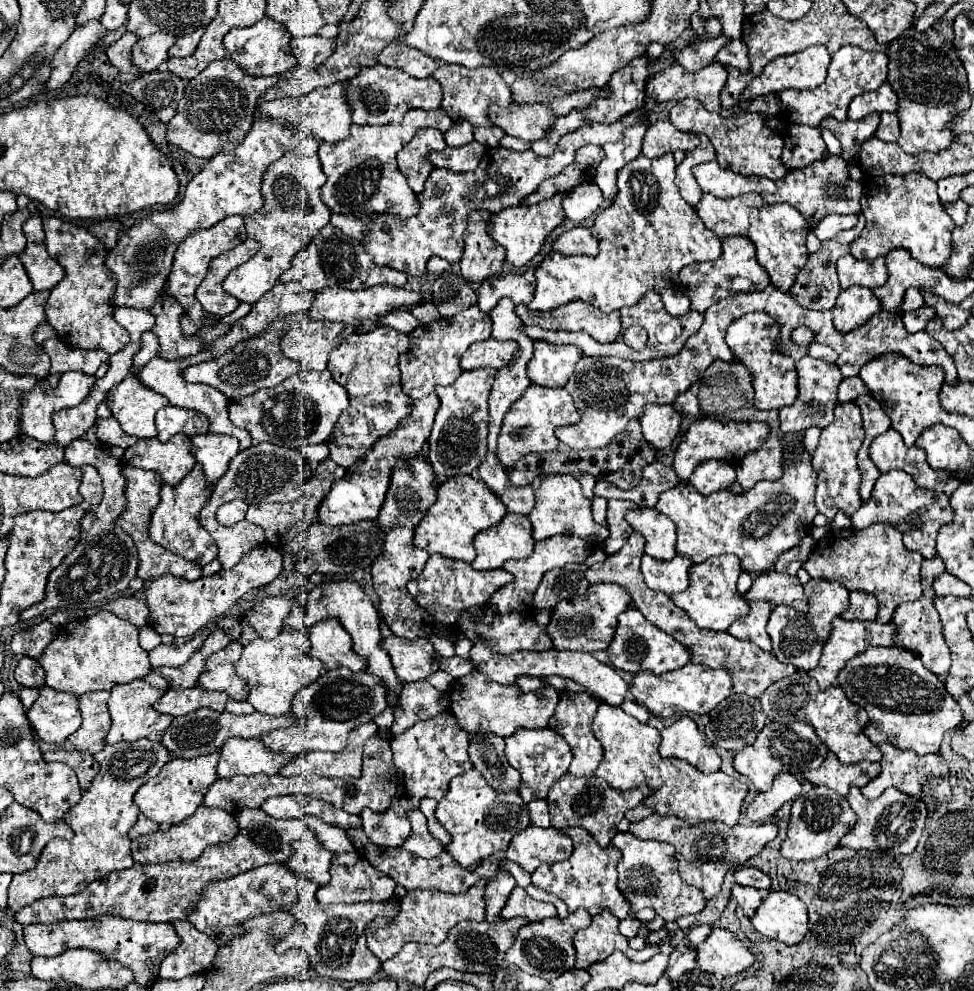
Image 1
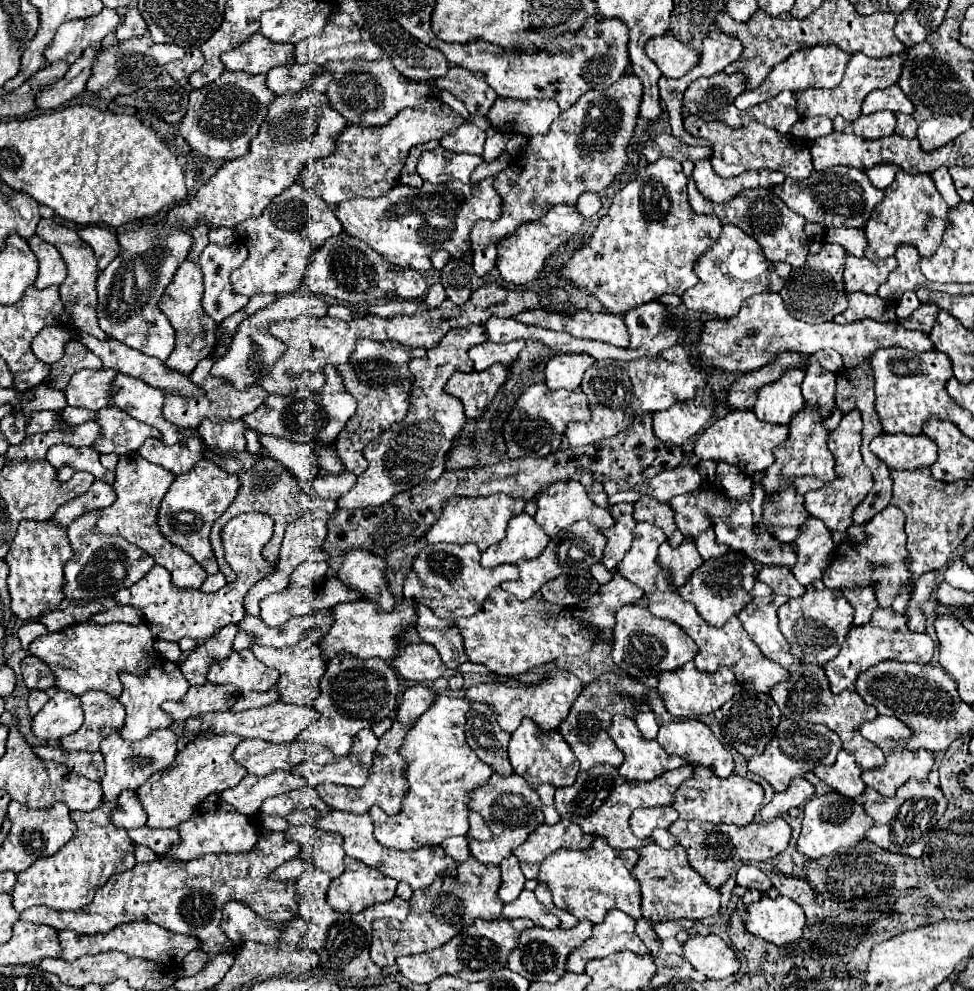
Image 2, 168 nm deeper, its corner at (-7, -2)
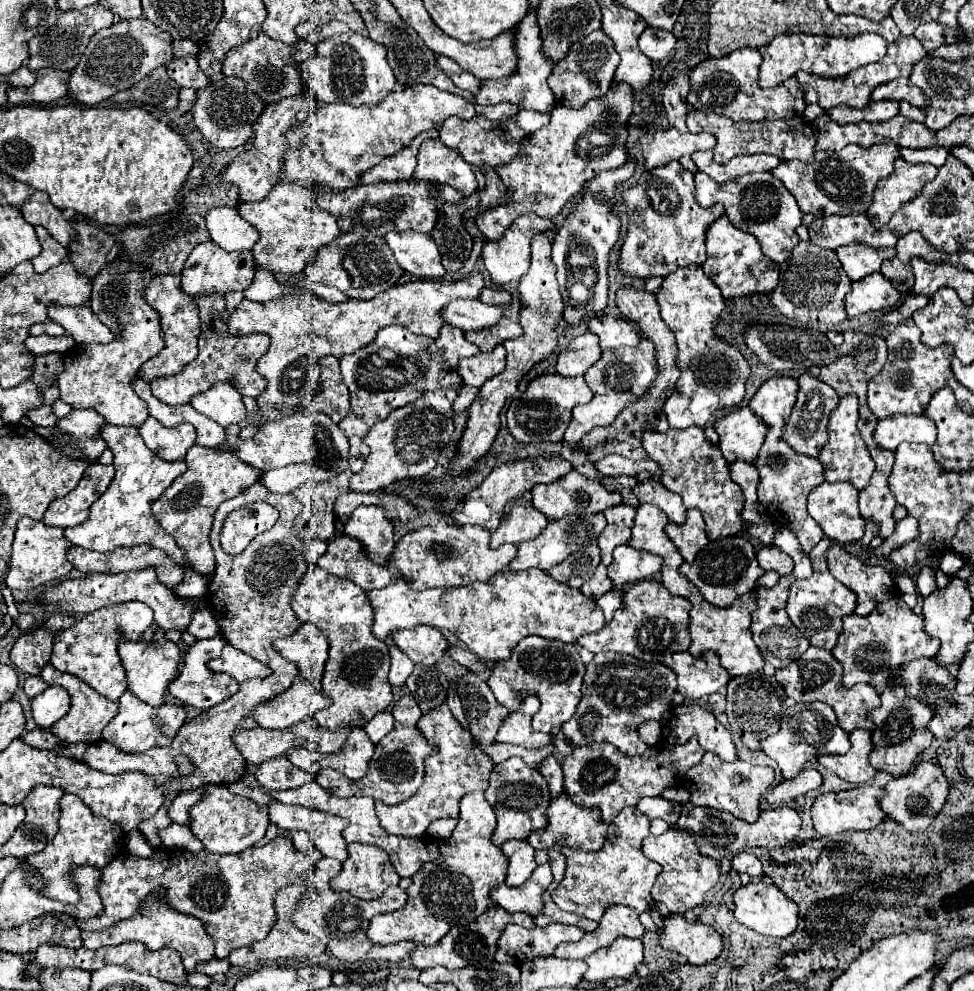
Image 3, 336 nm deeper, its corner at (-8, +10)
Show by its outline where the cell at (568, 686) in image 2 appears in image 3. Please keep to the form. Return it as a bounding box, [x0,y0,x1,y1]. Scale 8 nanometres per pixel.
[487,636,585,734]

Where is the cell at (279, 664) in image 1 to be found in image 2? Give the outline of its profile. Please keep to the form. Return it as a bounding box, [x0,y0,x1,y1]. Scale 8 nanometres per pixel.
[252,638,326,706]

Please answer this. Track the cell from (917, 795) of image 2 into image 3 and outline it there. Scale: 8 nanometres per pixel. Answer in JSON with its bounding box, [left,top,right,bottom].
[881,762,949,832]

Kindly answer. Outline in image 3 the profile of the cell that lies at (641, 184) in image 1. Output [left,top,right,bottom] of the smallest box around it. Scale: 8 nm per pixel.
[621,160,723,280]

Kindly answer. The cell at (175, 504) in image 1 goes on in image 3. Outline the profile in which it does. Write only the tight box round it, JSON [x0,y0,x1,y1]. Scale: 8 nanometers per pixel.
[151,444,261,576]

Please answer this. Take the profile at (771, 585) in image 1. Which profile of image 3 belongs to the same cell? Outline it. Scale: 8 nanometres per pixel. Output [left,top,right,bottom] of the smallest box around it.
[757,546,793,576]

